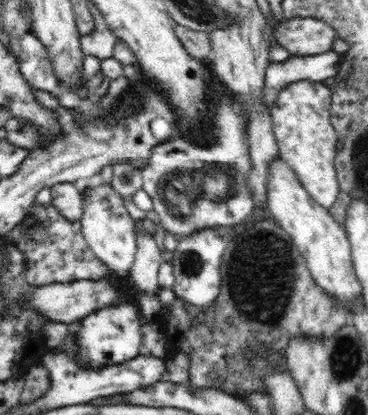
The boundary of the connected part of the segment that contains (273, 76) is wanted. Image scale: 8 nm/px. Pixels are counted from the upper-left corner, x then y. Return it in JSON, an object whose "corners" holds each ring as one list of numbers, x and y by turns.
{"corners":[[333,50,305,57,291,56,282,62,270,61,262,88,262,104,269,107,279,91,291,81,309,79,323,83,327,78,334,78,339,63,342,63,342,55]]}

